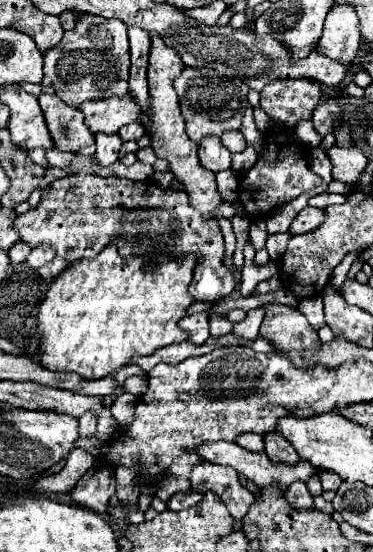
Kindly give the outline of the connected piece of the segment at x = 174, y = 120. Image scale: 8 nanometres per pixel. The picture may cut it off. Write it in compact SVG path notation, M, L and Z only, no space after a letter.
M148 32L148 36L150 36L148 88L150 88L150 96L152 96L152 108L150 108L150 114L152 114L152 148L156 150L158 158L168 160L170 170L184 184L184 190L192 198L192 204L196 206L196 210L200 210L202 214L218 216L218 202L222 198L216 192L214 174L210 170L204 170L204 166L200 166L200 162L198 162L198 154L196 154L198 146L188 138L188 134L184 130L184 118L180 114L180 102L178 102L178 94L174 90L174 80L184 70L184 62L174 48L168 48L162 42L162 38L156 36L156 32Z

